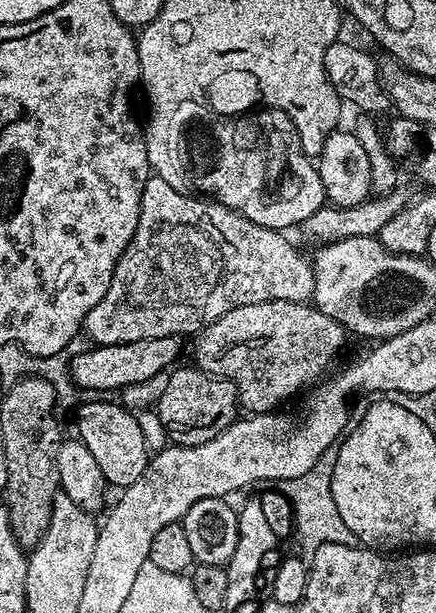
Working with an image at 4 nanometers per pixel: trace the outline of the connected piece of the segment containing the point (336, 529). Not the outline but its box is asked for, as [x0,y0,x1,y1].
[280,447,358,550]

